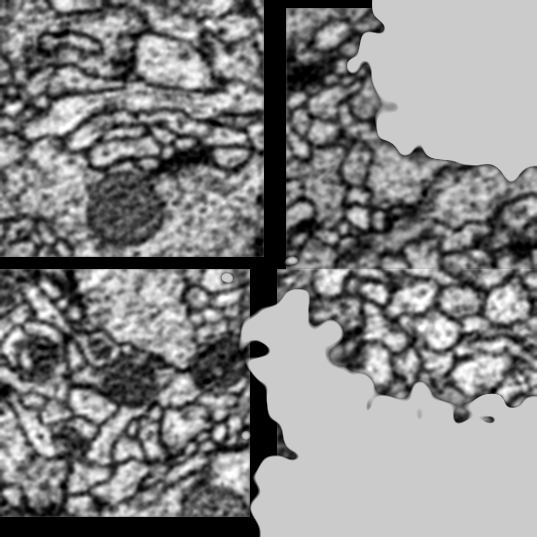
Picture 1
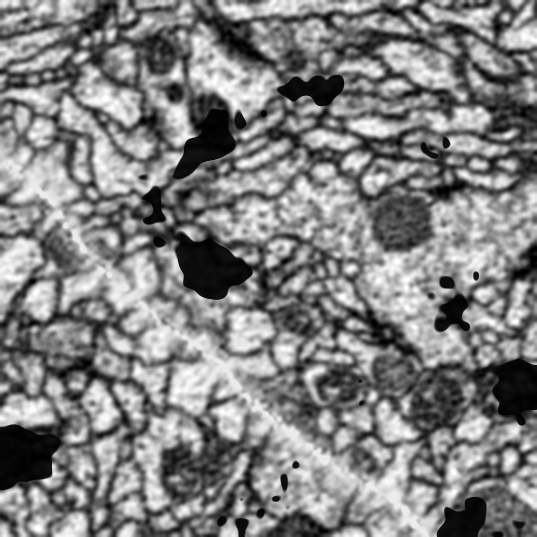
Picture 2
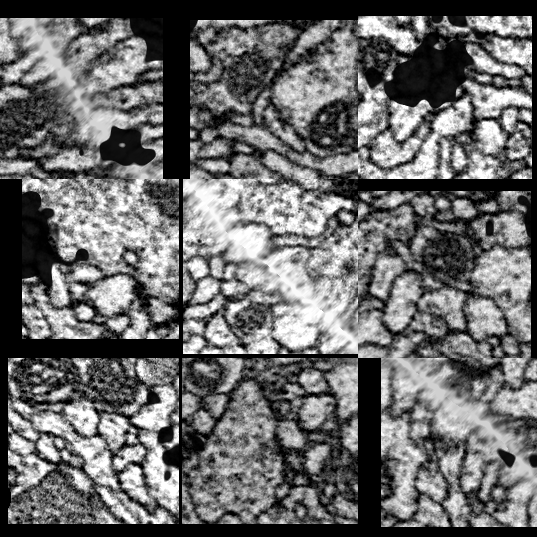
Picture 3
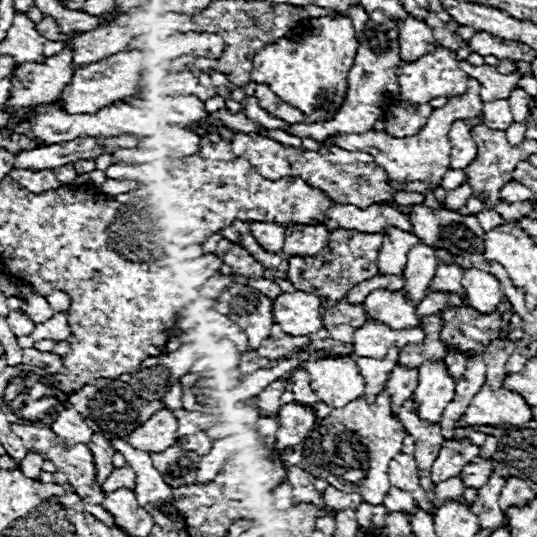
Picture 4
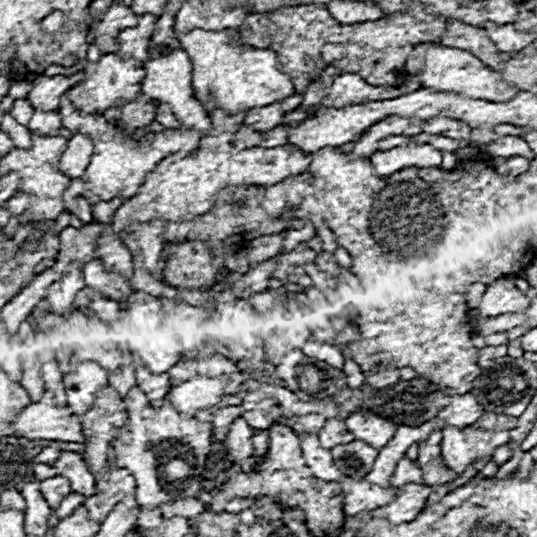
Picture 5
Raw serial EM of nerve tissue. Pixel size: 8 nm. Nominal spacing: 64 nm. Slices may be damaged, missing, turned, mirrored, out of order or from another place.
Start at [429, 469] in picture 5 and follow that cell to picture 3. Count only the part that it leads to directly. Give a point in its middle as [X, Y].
[113, 428]

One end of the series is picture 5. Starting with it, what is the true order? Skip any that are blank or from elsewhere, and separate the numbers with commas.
5, 1, 4, 2, 3

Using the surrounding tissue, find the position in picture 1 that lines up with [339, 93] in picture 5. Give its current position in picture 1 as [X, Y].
[58, 83]

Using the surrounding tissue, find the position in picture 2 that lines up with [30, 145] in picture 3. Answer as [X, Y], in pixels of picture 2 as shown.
[500, 127]

